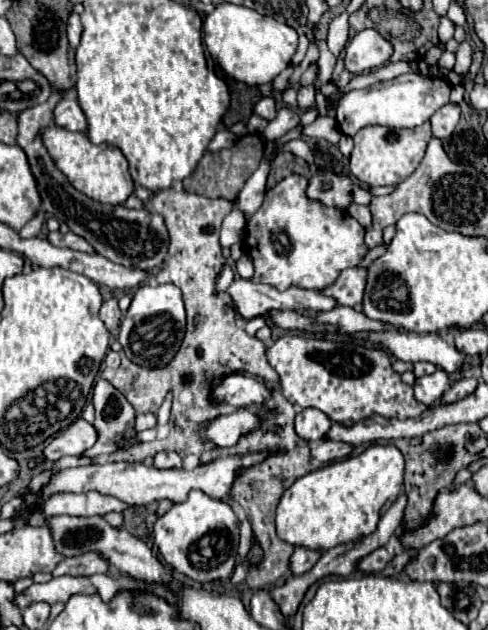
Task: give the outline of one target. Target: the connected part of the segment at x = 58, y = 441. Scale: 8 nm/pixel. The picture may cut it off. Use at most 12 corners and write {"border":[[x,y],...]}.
{"border":[[76,419],[52,437],[42,461],[80,455],[96,443],[96,429]]}

